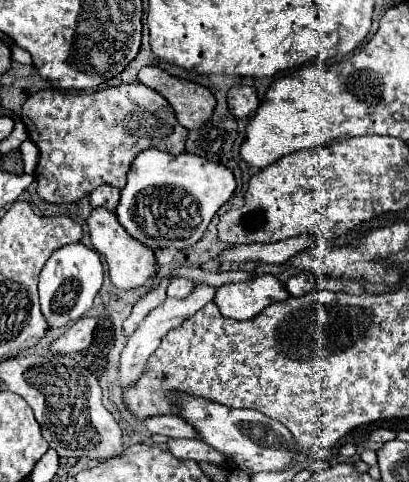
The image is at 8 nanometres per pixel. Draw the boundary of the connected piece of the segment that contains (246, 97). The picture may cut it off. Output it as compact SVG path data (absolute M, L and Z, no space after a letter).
M238 85L228 91L228 109L236 119L252 117L256 113L258 105L260 105L260 99L258 99L258 93L254 87Z

